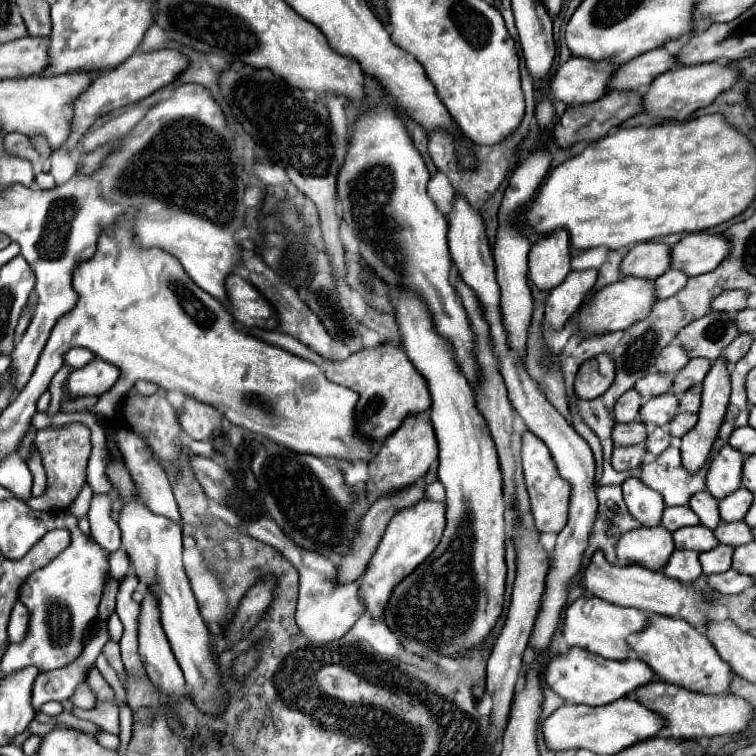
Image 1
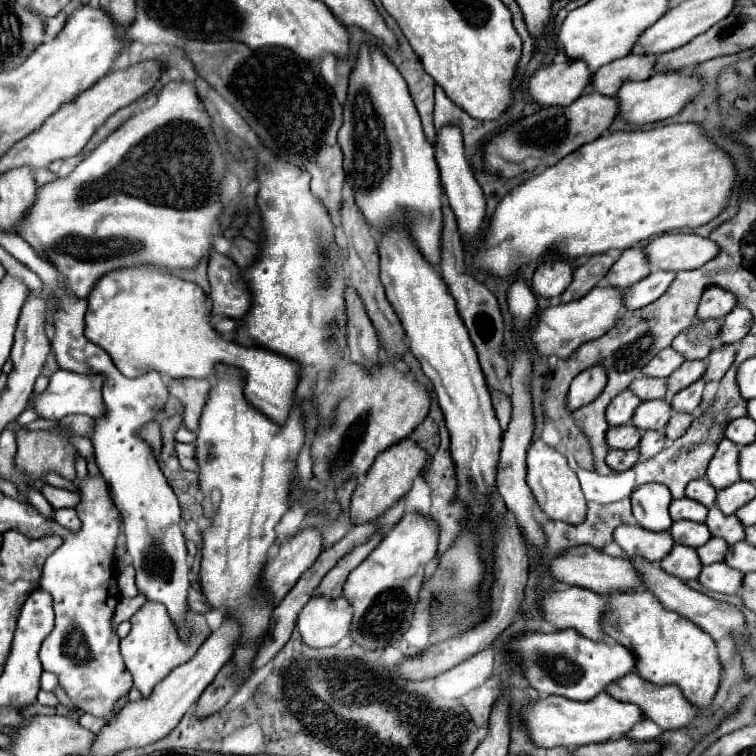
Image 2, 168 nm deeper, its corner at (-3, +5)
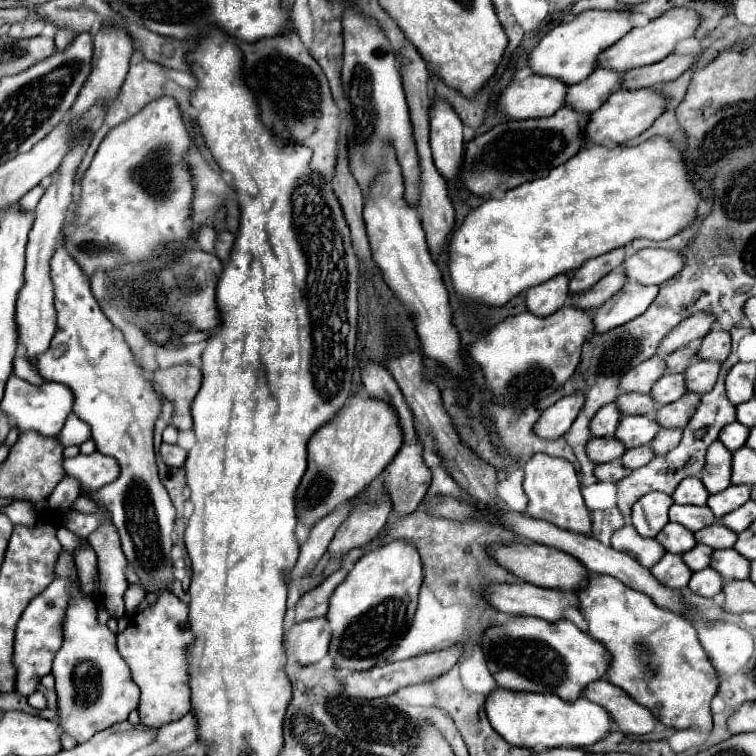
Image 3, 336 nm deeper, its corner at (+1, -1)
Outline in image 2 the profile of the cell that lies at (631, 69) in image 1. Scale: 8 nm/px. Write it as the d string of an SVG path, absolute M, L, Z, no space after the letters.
M626 55L604 67L600 67L592 77L592 87L608 97L614 97L624 81L644 81L654 73L656 57L652 55Z

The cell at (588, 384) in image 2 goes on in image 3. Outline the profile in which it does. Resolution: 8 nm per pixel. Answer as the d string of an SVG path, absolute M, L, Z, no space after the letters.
M574 393L568 397L562 397L560 401L556 401L552 407L548 407L540 419L534 425L534 433L540 439L560 439L574 423L574 419L578 417L580 409L584 405L584 395L582 393Z

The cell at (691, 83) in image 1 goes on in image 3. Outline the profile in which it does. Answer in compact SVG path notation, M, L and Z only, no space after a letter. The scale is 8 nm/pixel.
M620 89L608 97L606 105L602 105L598 111L590 115L590 121L586 125L586 141L594 145L602 145L604 141L622 145L644 133L664 113L666 103L668 99L654 89L638 89L638 91Z

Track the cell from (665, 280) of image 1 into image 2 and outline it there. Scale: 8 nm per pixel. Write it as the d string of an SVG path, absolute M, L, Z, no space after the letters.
M652 271L648 277L642 281L634 283L630 289L624 293L624 305L626 309L640 309L656 301L666 293L666 289L672 285L676 273L670 271Z

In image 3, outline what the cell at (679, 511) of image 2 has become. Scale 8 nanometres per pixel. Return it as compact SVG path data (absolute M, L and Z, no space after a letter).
M672 505L670 507L670 521L684 525L692 533L698 529L704 529L706 525L714 525L716 517L708 507L696 507L696 505Z

